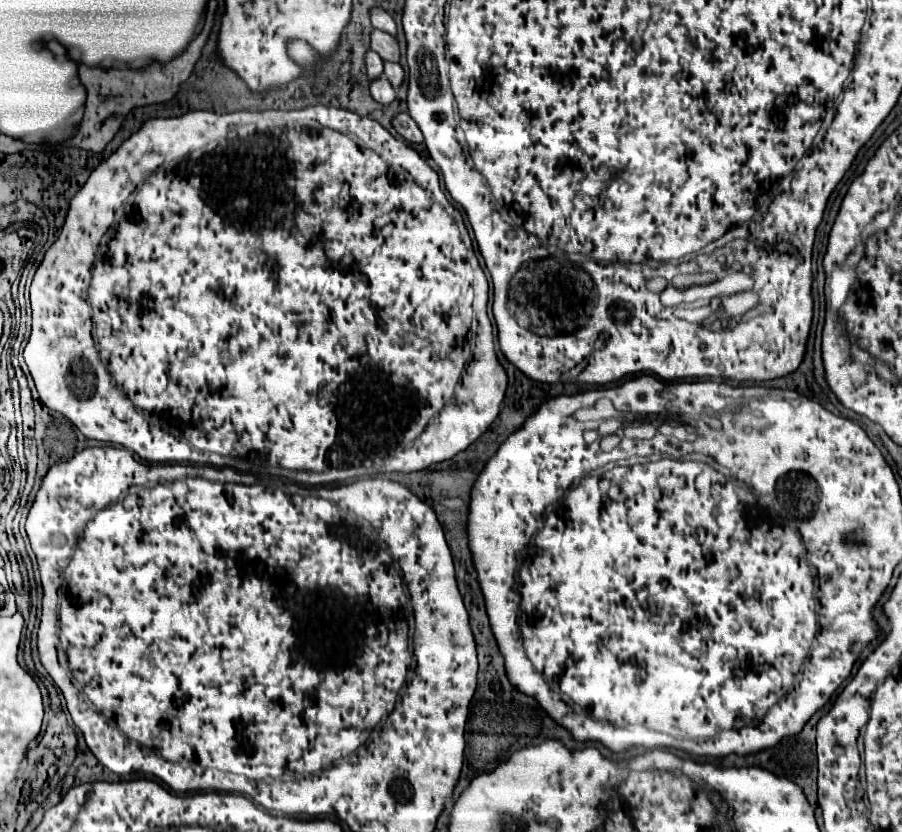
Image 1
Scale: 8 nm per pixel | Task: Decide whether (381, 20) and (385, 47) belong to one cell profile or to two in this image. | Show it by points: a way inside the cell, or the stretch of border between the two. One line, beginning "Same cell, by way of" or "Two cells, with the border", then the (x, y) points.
Two cells, with the border (374, 29), (383, 32), (388, 32), (389, 34), (391, 34), (391, 36), (395, 37)

